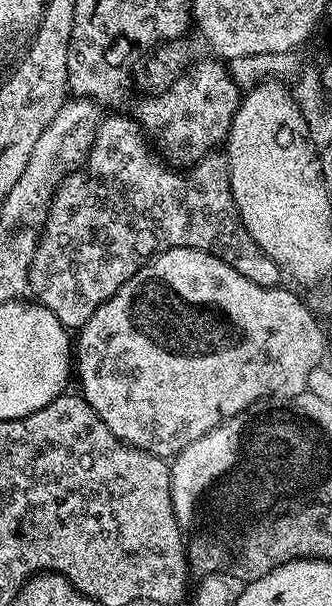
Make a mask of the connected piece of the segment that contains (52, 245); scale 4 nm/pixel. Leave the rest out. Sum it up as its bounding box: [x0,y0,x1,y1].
[28,115,284,329]

